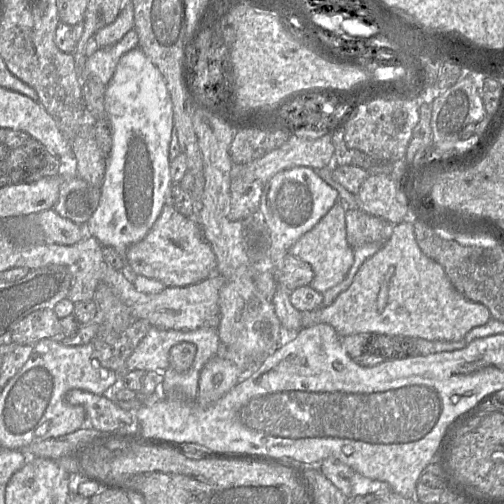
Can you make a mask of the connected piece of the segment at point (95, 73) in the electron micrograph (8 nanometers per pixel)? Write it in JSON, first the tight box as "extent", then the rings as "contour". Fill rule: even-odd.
{"extent":[84,28,138,85],"contour":[[[133,28],[121,40],[109,47],[98,48],[84,63],[85,74],[98,78],[107,85],[116,69],[120,58],[138,46],[138,35]]]}

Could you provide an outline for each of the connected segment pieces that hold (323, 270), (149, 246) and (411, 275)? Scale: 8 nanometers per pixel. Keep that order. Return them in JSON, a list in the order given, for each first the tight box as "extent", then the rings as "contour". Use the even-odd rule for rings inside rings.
[{"extent":[289,201,354,294],"contour":[[[337,201],[325,216],[310,231],[301,236],[289,250],[291,255],[311,265],[314,279],[310,286],[323,294],[341,283],[354,263],[354,249],[347,241],[345,213],[345,205]]]},{"extent":[126,204,217,287],"contour":[[[166,204],[151,230],[126,252],[127,266],[134,275],[156,279],[166,287],[185,287],[199,283],[217,271],[217,258],[203,236],[195,217],[186,217],[172,204]]]},{"extent":[302,213,492,341],"contour":[[[408,213],[403,222],[393,224],[390,238],[378,241],[383,242],[382,248],[363,263],[347,290],[329,306],[302,312],[302,328],[326,323],[341,337],[370,333],[459,341],[474,327],[486,324],[492,318],[489,309],[460,294],[442,265],[423,253],[415,237],[415,221]]]}]

